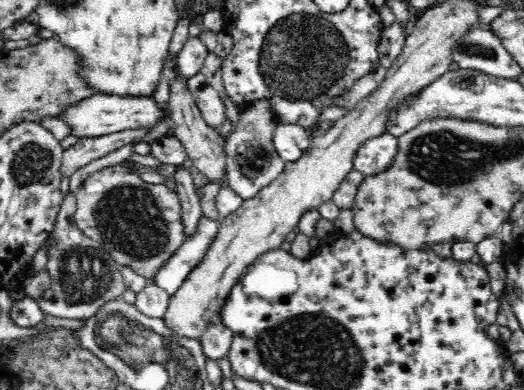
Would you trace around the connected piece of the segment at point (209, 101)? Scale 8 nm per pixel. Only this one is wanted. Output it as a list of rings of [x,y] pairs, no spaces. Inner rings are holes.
[[[200,72],[189,79],[188,85],[194,93],[197,107],[204,119],[212,127],[219,129],[224,120],[226,107],[216,89],[208,84],[206,77]]]

